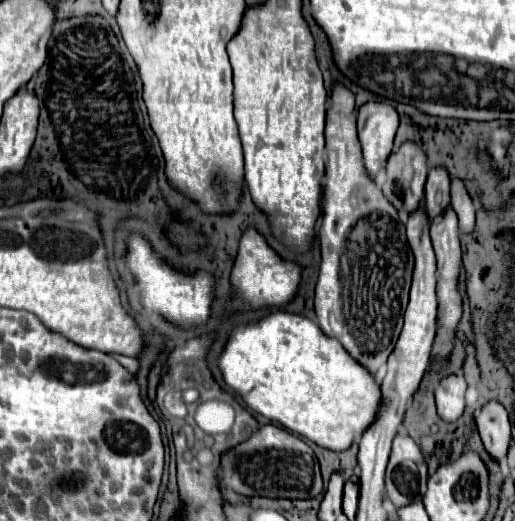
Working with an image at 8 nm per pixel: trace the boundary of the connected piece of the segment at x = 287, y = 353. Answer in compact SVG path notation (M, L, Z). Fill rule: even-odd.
M276 311L262 317L258 323L238 327L218 363L224 381L242 395L248 407L324 449L348 449L356 435L362 435L376 421L376 415L382 409L382 391L372 373L354 361L352 355L340 345L340 341L324 335L314 321L302 315Z

